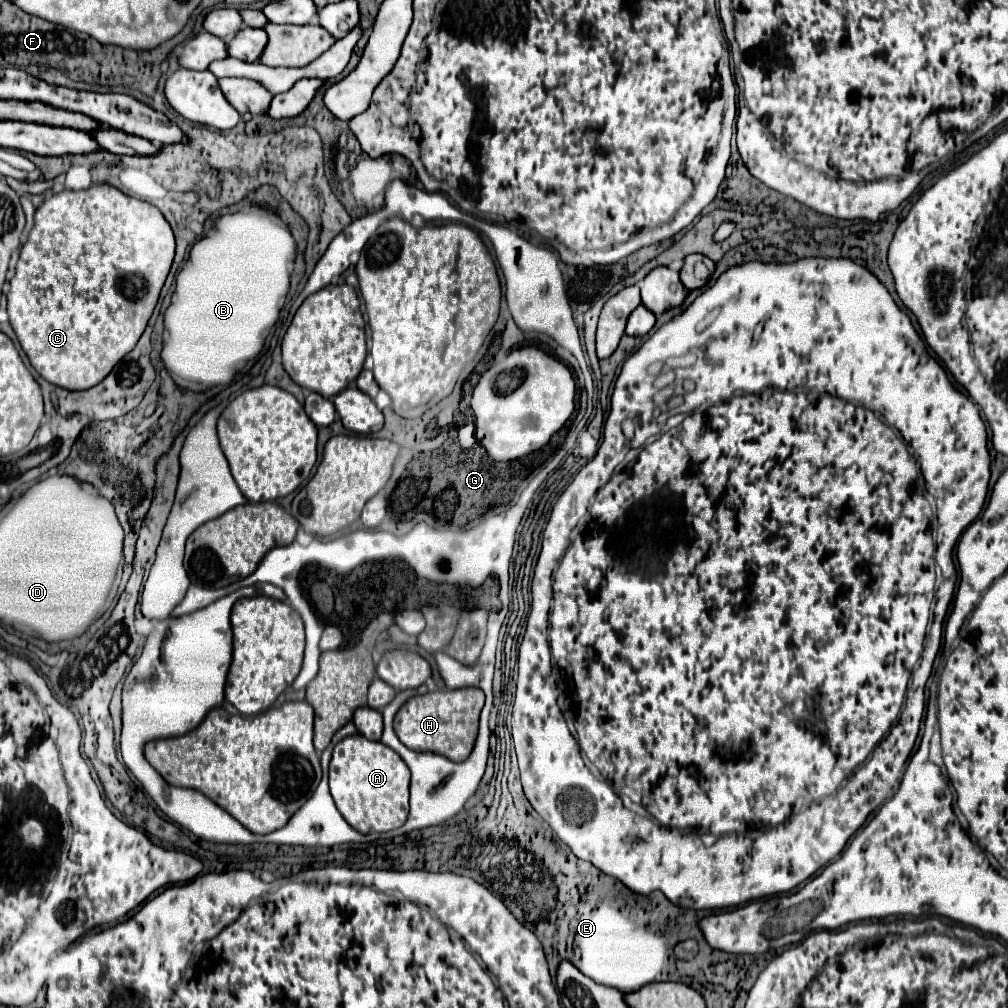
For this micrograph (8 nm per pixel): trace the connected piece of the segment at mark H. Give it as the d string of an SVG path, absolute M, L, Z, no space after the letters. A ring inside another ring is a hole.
M481 688L439 690L425 696L415 696L395 716L395 732L399 740L415 752L435 752L453 762L463 762L475 744L479 728L479 712L485 704Z

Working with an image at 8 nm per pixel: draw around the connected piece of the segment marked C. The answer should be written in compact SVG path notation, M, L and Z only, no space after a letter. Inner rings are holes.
M95 184L93 188L79 190L79 192L63 190L59 194L53 194L51 198L47 198L35 212L33 228L27 236L27 242L21 246L21 256L19 256L19 262L17 262L17 268L15 268L15 276L9 282L11 290L7 294L7 302L9 302L7 312L9 312L9 318L11 318L11 326L17 334L17 340L21 344L23 352L27 354L31 366L47 382L51 382L55 386L61 386L65 390L89 390L91 386L97 386L115 368L115 364L135 348L137 340L141 338L141 334L147 326L147 320L149 320L149 316L151 316L151 312L157 304L159 292L165 284L165 278L169 274L173 256L175 256L175 236L173 236L173 230L171 230L169 222L159 212L159 208L155 208L147 202L141 202L137 198L131 198L131 196L123 194L121 190L109 186L109 184Z

